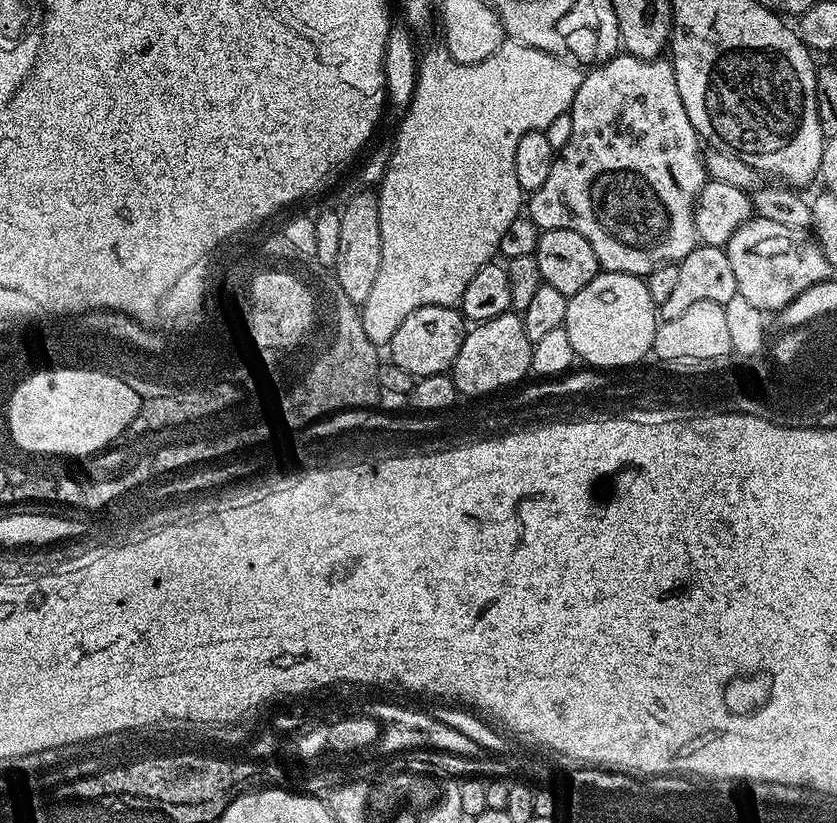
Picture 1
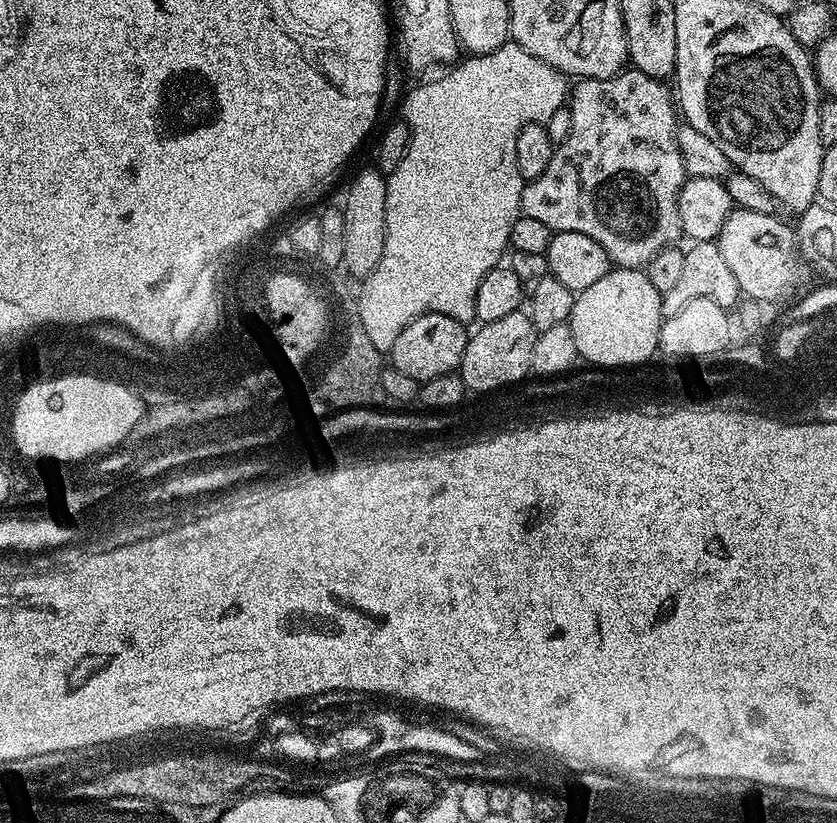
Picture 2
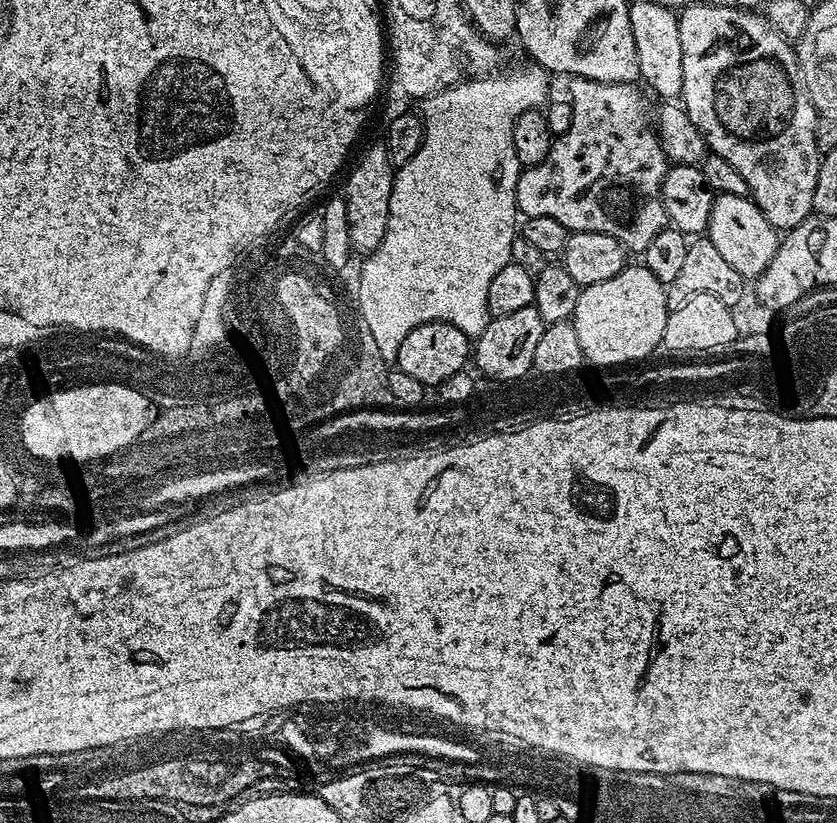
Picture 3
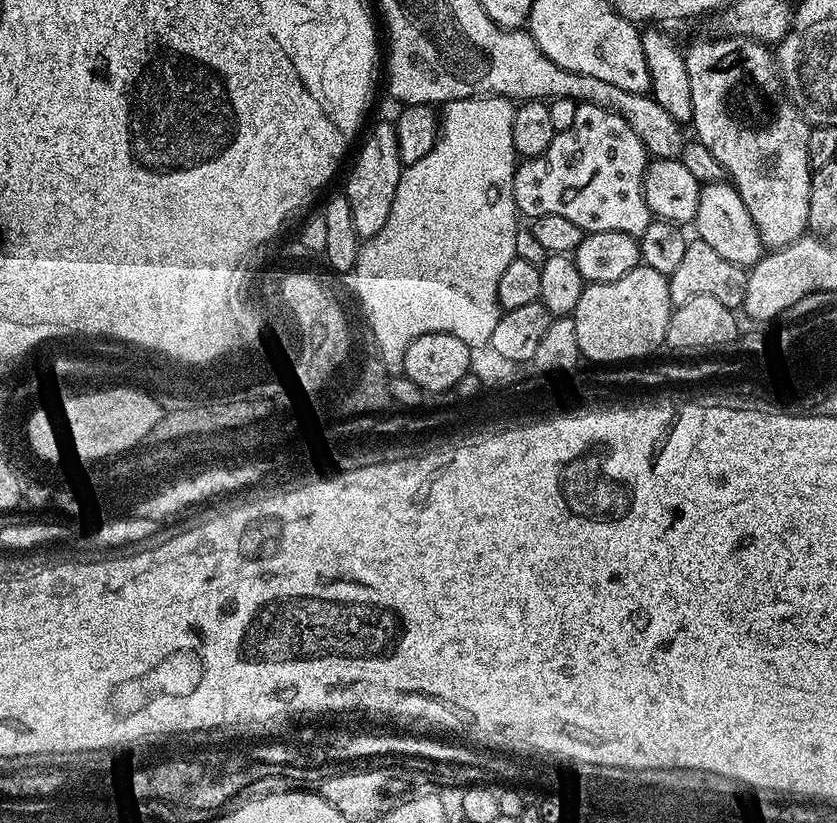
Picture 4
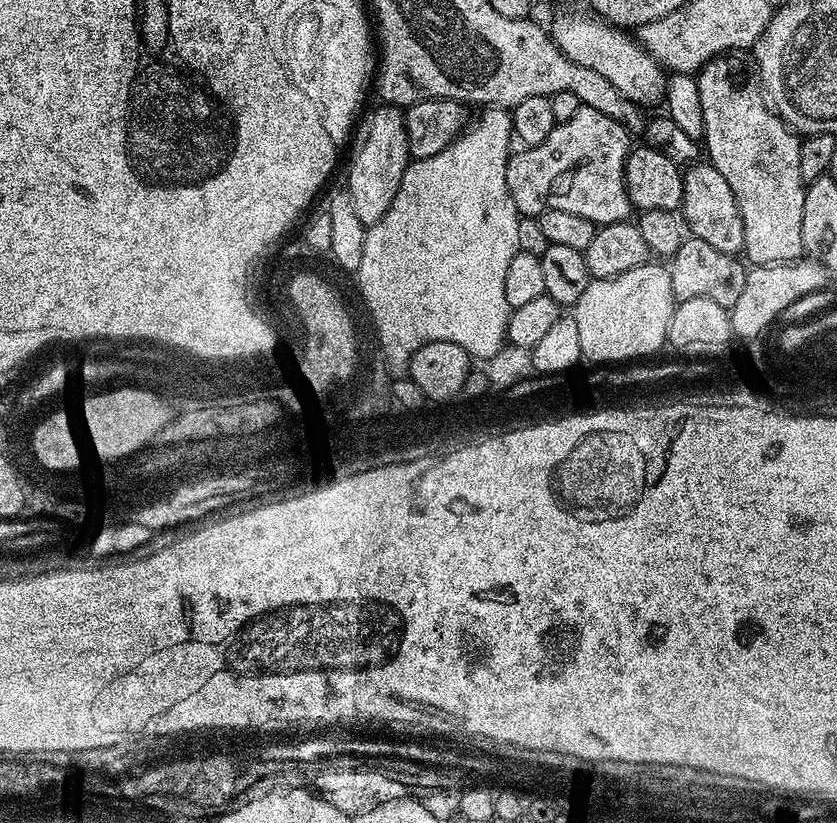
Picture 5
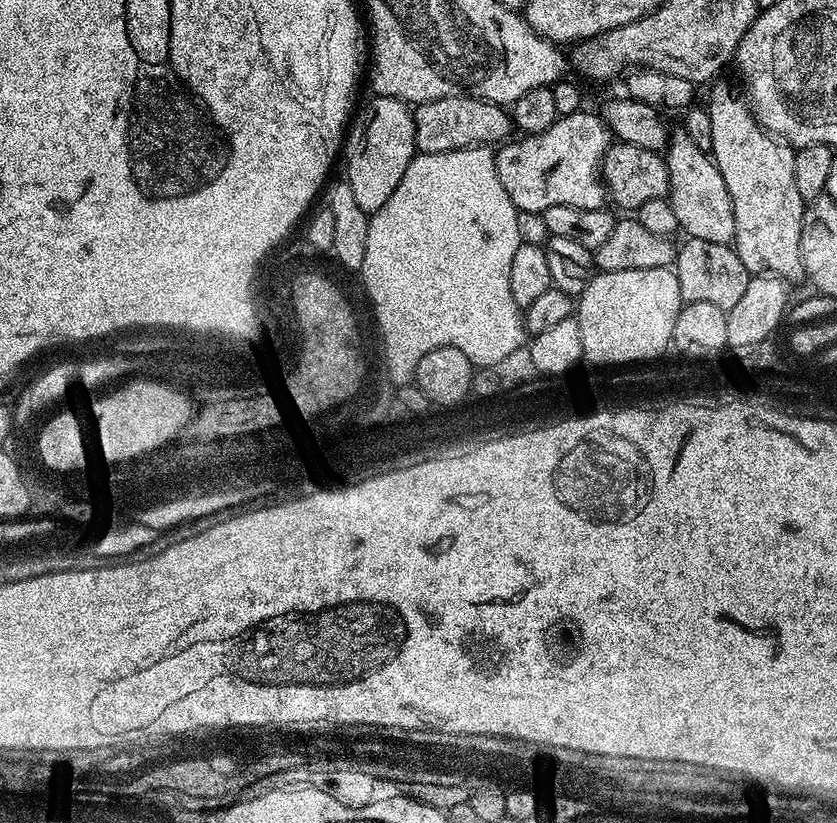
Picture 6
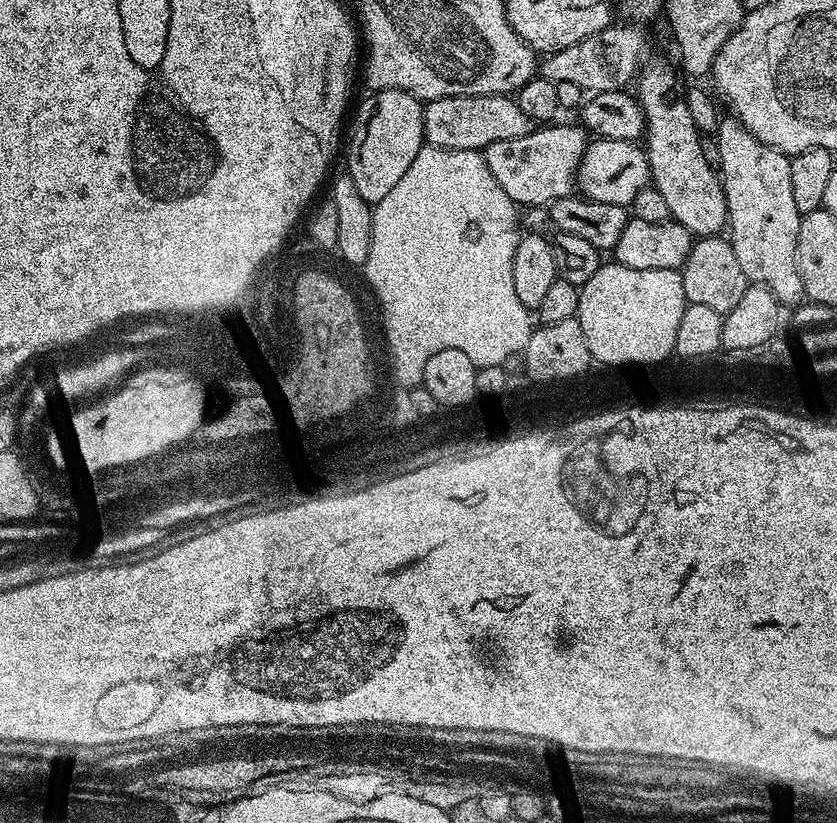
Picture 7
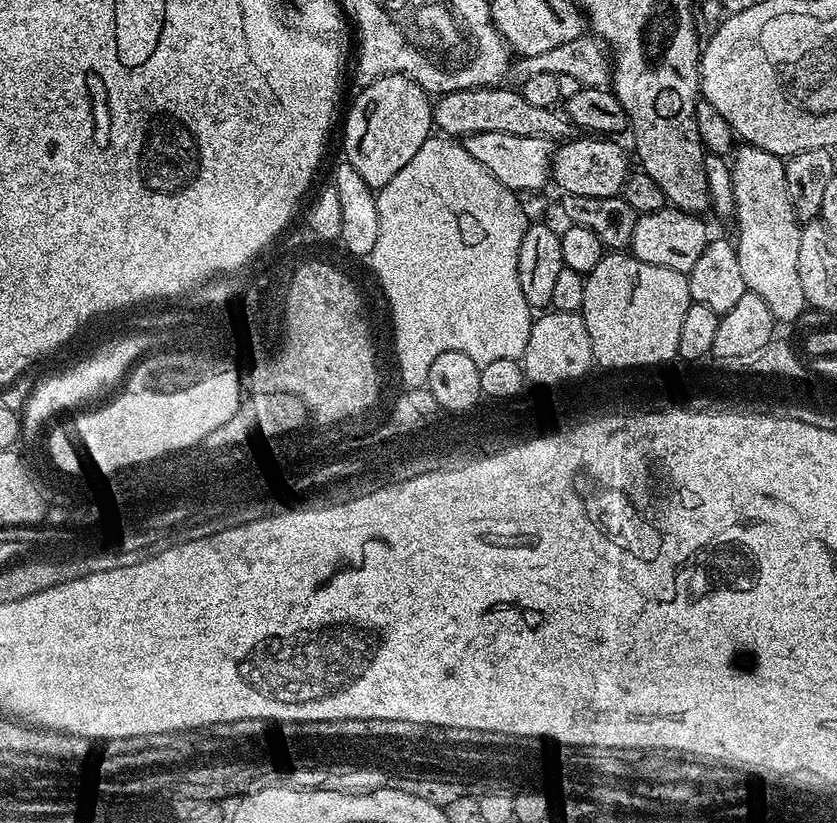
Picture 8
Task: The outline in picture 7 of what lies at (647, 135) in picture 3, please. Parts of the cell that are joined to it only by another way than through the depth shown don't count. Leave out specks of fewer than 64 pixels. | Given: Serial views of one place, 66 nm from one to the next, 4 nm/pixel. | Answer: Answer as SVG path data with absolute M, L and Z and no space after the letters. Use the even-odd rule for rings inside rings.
M560 123L540 126L524 137L492 142L482 149L490 174L498 178L498 186L506 190L517 206L547 206L558 198L573 195L577 187L577 168L590 140L583 127Z

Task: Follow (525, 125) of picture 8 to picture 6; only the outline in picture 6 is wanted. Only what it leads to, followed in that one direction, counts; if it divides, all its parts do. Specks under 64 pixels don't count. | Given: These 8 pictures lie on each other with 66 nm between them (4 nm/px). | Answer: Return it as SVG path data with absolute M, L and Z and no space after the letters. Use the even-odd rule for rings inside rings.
M452 95L435 99L413 109L415 144L421 155L454 152L462 148L494 146L503 143L514 130L511 115L503 105L488 100Z

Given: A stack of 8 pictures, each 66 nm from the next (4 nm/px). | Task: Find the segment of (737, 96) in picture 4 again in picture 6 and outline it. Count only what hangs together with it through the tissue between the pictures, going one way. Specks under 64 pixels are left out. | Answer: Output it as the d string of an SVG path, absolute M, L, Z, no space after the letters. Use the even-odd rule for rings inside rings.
M720 92L706 102L713 138L710 155L722 174L722 182L726 182L726 190L730 190L730 202L734 206L734 230L736 231L734 247L749 274L767 274L793 282L792 280L801 279L802 276L800 235L806 207L805 200L798 194L798 182L794 178L796 152L785 141L766 131L757 122L751 107L741 97L740 100L736 96L727 96L726 93Z

